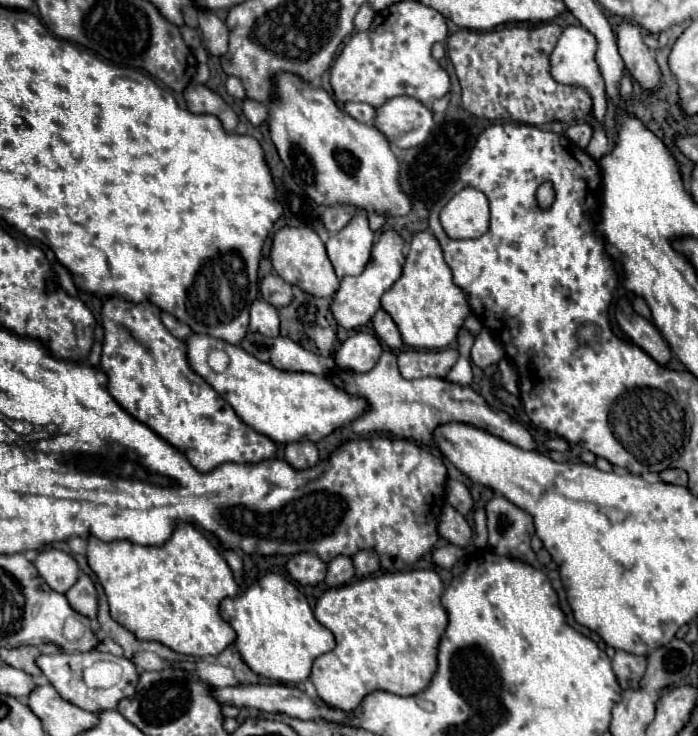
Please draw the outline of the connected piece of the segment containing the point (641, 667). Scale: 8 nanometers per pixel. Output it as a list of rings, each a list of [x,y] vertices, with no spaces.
[[[616,650],[612,668],[622,688],[638,688],[640,678],[646,672],[646,656],[634,656],[630,652]]]

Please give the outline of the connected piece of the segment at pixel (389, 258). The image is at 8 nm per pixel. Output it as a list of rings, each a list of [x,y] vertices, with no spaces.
[[[384,230],[378,238],[378,242],[372,248],[372,258],[366,266],[366,270],[360,276],[354,278],[342,278],[340,282],[340,290],[336,292],[334,300],[332,300],[332,314],[338,320],[340,326],[344,326],[346,330],[364,326],[372,320],[374,312],[380,308],[380,298],[382,294],[400,278],[402,274],[402,266],[404,266],[404,238],[396,232],[396,230]]]

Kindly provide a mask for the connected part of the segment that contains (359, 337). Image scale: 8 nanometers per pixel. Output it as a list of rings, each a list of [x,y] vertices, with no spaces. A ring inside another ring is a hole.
[[[366,332],[352,334],[336,352],[336,366],[340,370],[370,372],[382,354],[380,342]]]

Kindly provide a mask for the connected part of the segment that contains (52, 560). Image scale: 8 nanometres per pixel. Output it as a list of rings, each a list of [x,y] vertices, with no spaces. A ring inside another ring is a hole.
[[[42,550],[34,564],[46,584],[56,592],[68,592],[78,580],[80,568],[76,560],[62,550]]]

